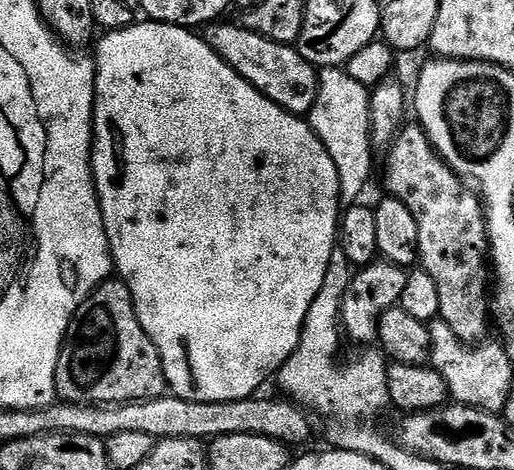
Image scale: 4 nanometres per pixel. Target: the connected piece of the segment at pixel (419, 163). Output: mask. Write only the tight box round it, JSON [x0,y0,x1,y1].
[385,124,491,344]

